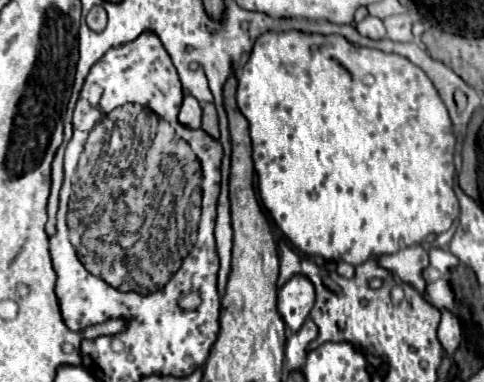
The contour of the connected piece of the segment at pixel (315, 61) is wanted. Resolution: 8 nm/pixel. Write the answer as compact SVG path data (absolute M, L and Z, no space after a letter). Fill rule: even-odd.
M300 30L288 32L264 32L256 38L250 60L242 68L242 78L238 80L238 108L250 122L250 138L254 146L254 166L258 174L258 190L262 204L284 232L291 244L306 256L322 256L344 260L348 264L362 264L370 256L392 254L402 246L414 246L424 242L428 234L446 232L452 222L458 218L458 200L452 190L454 186L454 144L456 138L452 134L452 122L448 110L434 88L432 80L410 60L398 54L386 54L376 48L364 48L350 44L344 36L322 36L322 34L306 34ZM330 42L330 46L322 46L318 52L310 52L310 44Z

